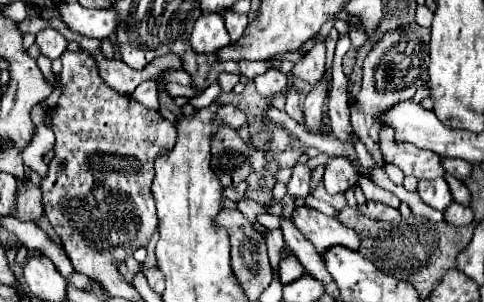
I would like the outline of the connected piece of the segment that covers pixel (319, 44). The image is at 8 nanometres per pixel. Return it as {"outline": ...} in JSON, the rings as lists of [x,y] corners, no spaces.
{"outline":[[[326,20],[324,26],[320,28],[320,32],[312,38],[314,46],[304,54],[304,58],[294,66],[292,74],[310,82],[312,86],[324,76],[324,70],[326,70],[326,38],[328,38],[328,32],[334,28],[334,20]]]}

